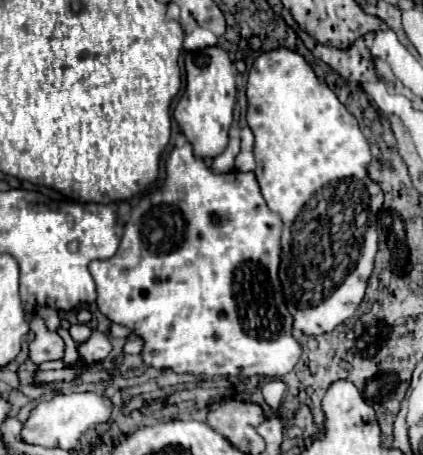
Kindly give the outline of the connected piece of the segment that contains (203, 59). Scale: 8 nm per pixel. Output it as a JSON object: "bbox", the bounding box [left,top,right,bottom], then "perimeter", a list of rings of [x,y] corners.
{"bbox":[173,47,236,157],"perimeter":[[[206,47],[184,55],[186,93],[178,100],[173,118],[182,127],[182,133],[196,149],[196,157],[216,157],[228,145],[228,129],[232,125],[236,105],[236,77],[232,61],[222,47]]]}

